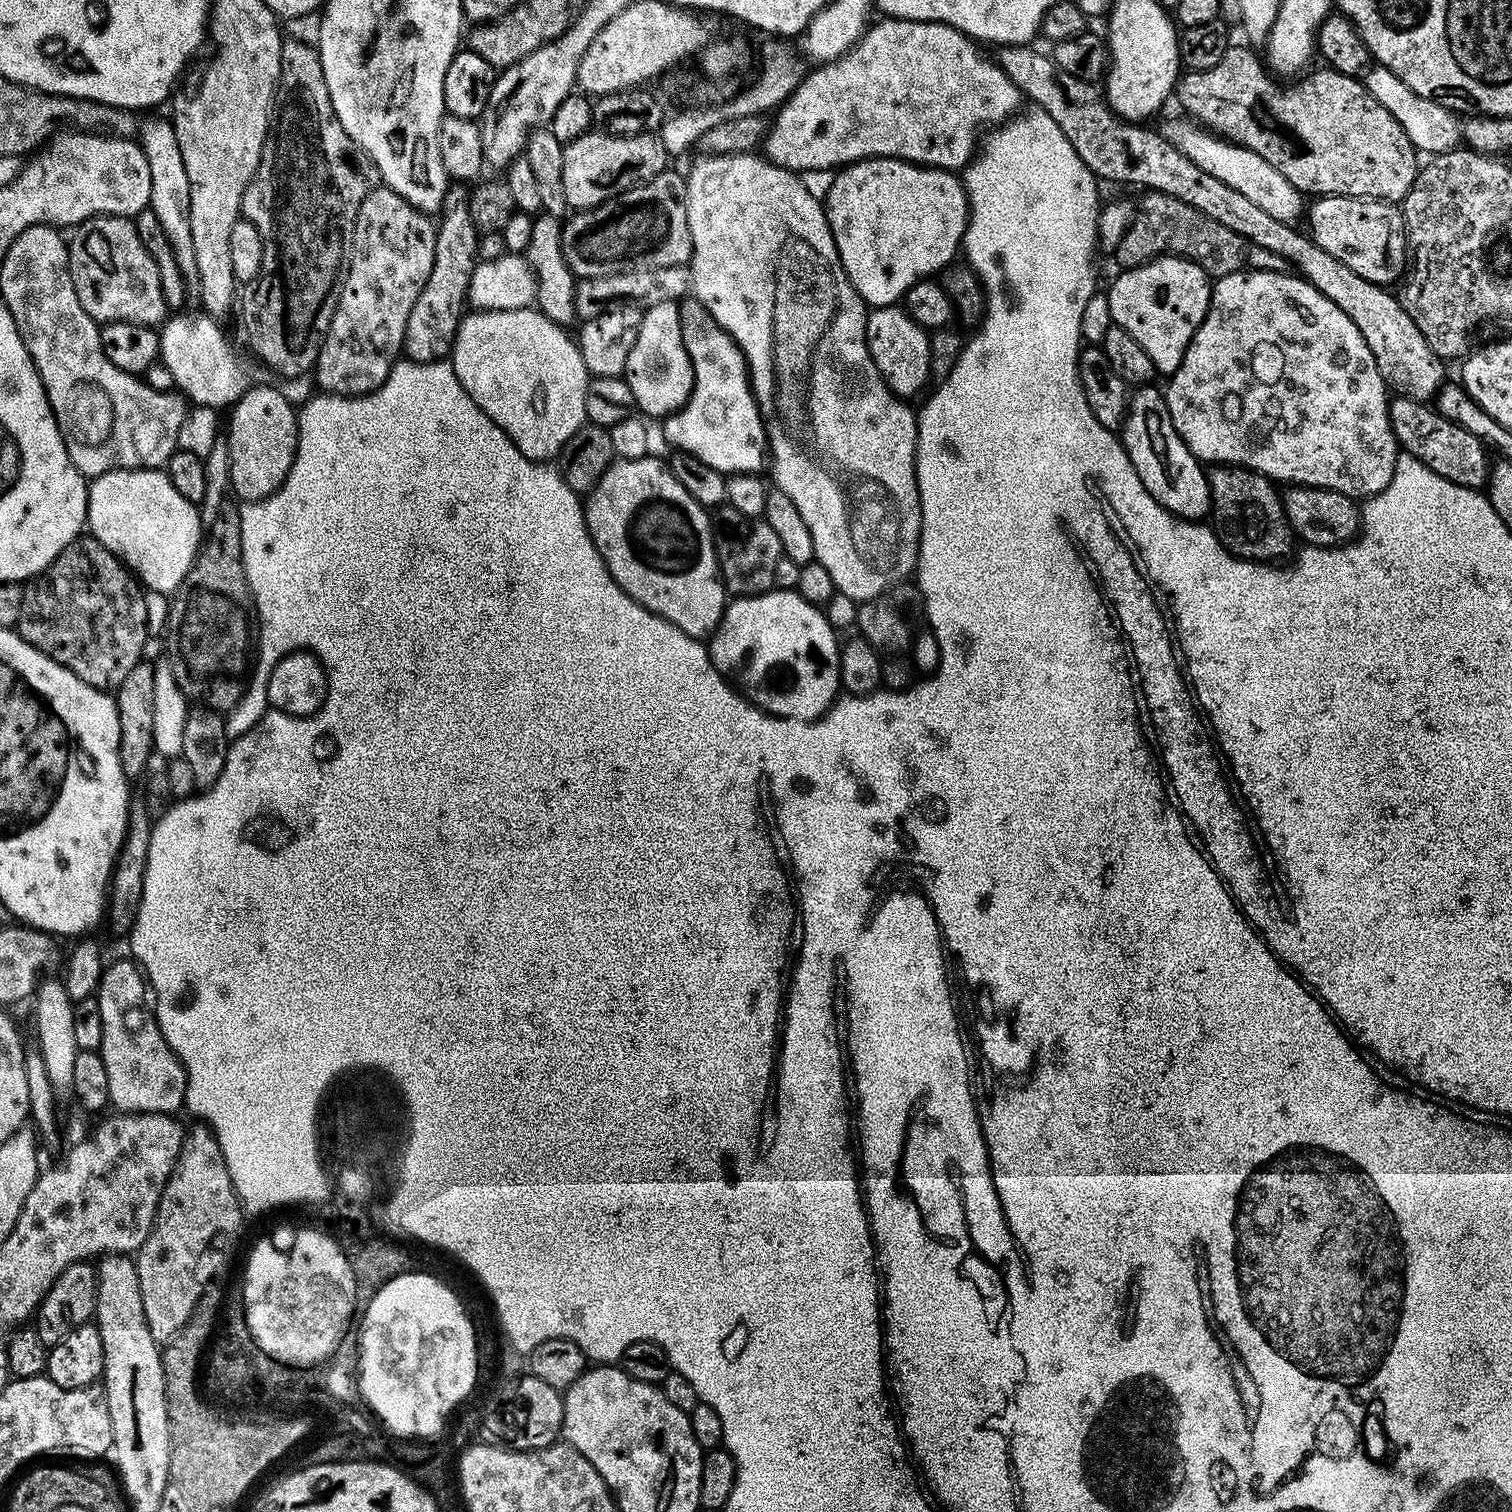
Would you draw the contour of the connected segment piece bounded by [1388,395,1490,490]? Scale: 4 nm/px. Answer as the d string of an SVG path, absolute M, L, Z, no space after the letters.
M1393 395L1388 402L1388 417L1396 443L1407 455L1418 458L1434 474L1463 488L1483 489L1490 471L1489 449L1485 443L1456 421L1446 418L1435 407L1405 396Z

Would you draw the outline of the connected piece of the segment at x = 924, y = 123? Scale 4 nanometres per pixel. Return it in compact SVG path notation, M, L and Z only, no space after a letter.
M880 18L880 21L877 22L876 25L865 27L863 36L860 37L859 40L856 41L855 44L852 45L851 48L848 49L847 52L842 53L838 58L834 58L833 60L826 60L815 65L816 68L812 73L809 74L808 77L801 79L799 83L797 83L796 87L791 89L787 93L788 101L785 102L784 105L779 108L778 111L771 117L773 120L770 120L770 123L767 125L764 140L762 143L762 152L771 164L777 164L779 168L785 168L787 172L794 173L802 173L804 171L822 171L824 169L833 169L839 170L850 164L859 164L862 160L875 160L878 156L885 156L887 160L907 160L910 164L919 164L921 166L927 166L929 168L942 168L945 170L963 170L968 167L969 160L972 159L974 153L978 148L978 135L976 136L976 131L979 130L983 124L988 124L987 126L999 126L1004 123L1005 120L1017 115L1018 109L1021 107L1020 100L1022 101L1022 94L1018 89L1014 86L1014 82L1010 82L1010 78L1006 78L1006 74L1002 71L1000 67L996 65L995 59L983 56L982 53L979 52L977 41L969 38L965 32L959 32L954 26L950 26L949 24L939 24L938 22L926 22L925 20L894 20L891 18Z

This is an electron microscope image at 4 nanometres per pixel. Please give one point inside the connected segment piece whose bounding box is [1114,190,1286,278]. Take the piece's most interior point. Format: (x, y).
(1164, 224)

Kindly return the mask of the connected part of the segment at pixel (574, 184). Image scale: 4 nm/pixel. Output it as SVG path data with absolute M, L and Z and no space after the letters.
M595 130L574 138L564 145L562 154L562 187L566 190L569 209L596 208L622 193L653 180L670 163L666 146L659 135L643 132L641 136L611 136Z

